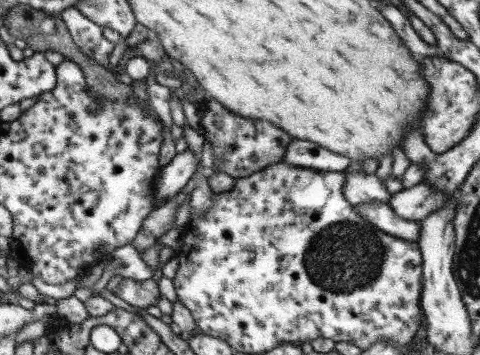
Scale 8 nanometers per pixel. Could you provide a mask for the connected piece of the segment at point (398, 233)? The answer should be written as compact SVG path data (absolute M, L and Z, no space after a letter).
M365 202L365 204L353 205L353 208L365 220L368 220L369 223L385 232L385 234L417 243L419 223L399 218L393 213L388 204L383 204L383 202Z

